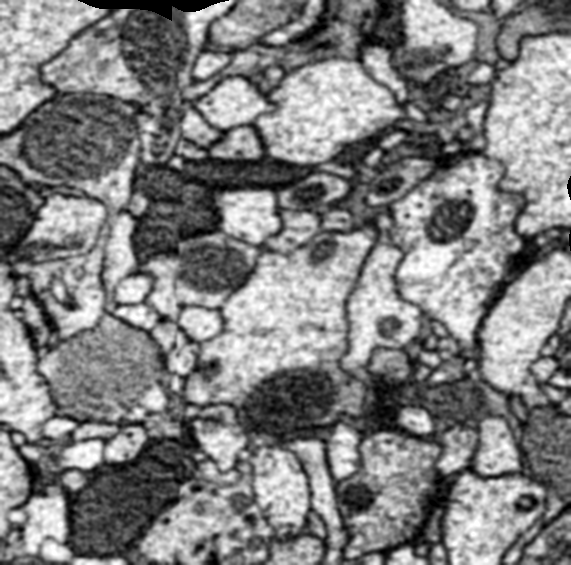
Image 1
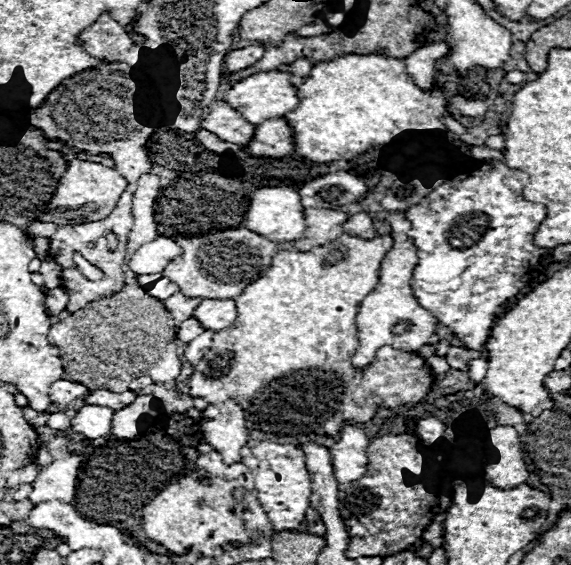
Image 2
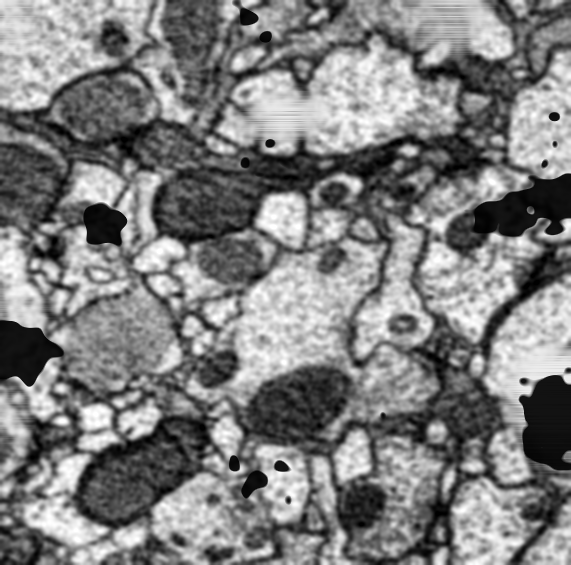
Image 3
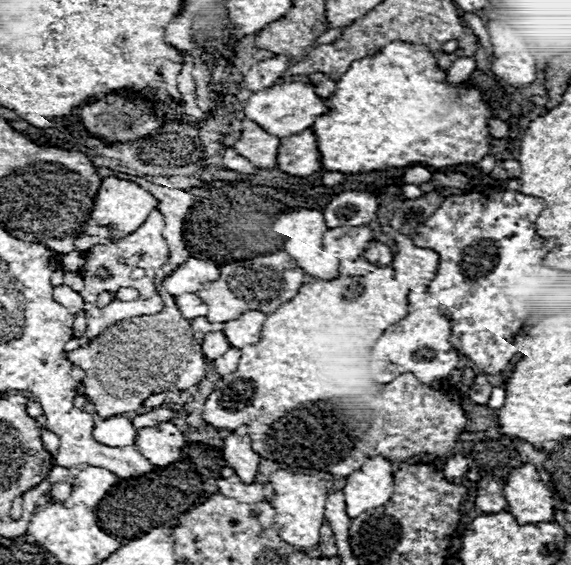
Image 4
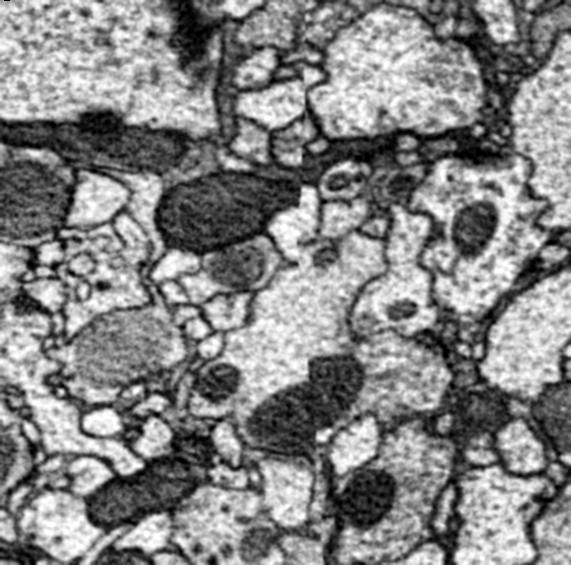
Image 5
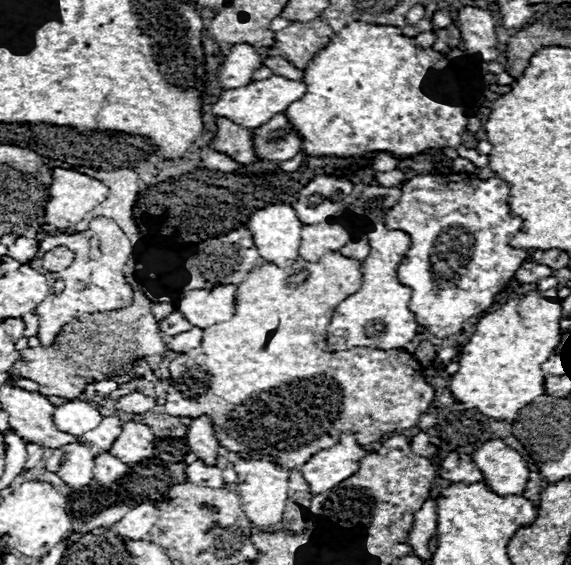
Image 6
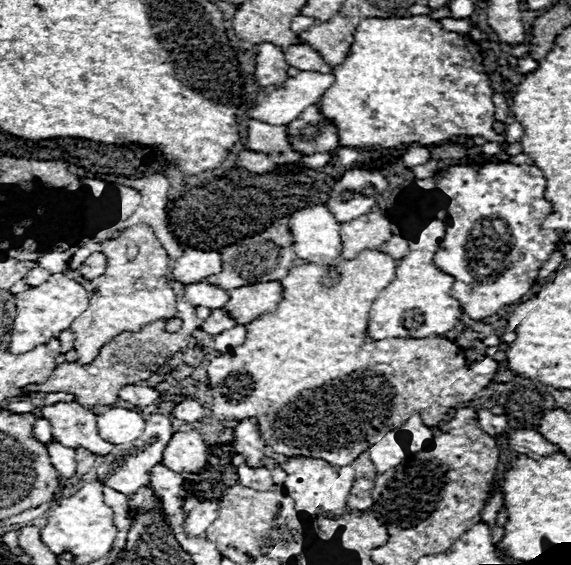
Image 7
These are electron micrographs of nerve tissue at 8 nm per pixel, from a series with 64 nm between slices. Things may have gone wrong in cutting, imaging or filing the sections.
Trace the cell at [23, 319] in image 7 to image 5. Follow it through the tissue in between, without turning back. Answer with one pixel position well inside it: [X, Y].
[50, 293]

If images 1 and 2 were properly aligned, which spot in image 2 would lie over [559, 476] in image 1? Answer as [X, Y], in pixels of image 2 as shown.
[560, 491]

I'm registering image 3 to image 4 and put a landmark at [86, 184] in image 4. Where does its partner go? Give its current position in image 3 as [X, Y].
[57, 168]

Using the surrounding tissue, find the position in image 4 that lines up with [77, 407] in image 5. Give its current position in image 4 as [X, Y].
[95, 414]

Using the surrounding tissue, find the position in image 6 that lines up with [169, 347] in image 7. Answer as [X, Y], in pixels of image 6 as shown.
[130, 341]

